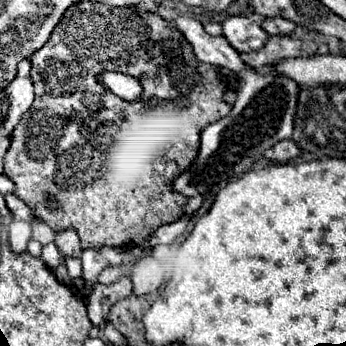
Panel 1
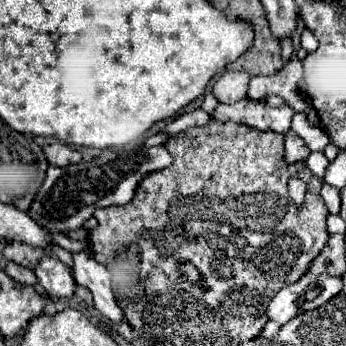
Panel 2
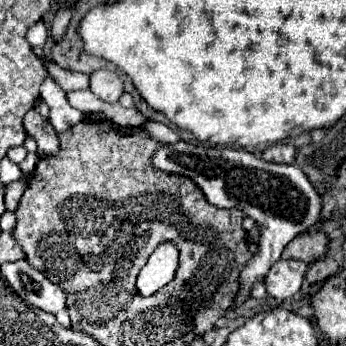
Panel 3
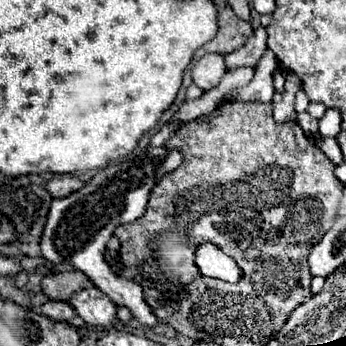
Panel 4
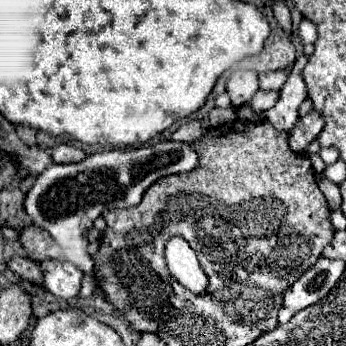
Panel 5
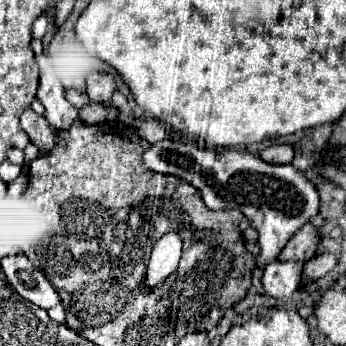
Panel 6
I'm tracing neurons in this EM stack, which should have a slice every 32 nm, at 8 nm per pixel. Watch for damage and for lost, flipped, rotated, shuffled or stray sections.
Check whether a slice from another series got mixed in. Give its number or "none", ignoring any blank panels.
none

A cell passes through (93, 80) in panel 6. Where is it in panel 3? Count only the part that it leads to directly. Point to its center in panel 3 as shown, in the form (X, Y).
(107, 85)

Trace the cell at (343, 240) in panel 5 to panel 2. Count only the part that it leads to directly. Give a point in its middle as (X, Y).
(332, 262)

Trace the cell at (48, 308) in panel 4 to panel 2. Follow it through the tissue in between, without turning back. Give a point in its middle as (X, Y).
(20, 275)

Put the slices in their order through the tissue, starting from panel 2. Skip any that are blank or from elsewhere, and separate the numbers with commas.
2, 1, 4, 3, 5, 6

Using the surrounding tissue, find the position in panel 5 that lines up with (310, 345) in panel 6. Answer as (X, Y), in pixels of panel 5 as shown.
(35, 345)

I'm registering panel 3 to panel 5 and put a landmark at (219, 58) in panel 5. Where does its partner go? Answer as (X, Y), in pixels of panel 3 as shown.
(126, 58)

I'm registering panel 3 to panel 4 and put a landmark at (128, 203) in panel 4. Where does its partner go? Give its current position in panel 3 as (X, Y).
(224, 189)

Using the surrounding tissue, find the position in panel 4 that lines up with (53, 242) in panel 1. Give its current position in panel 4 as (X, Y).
(298, 113)

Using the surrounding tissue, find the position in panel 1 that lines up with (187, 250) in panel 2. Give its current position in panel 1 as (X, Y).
(132, 106)

